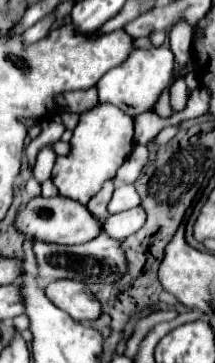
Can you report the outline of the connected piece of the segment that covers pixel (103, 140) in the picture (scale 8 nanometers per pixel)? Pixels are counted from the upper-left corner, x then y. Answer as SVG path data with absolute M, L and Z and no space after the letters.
M99 103L95 109L81 113L81 121L79 121L79 125L73 131L73 137L71 137L69 145L71 145L71 151L65 157L57 157L57 161L55 161L55 167L53 167L53 183L55 183L55 187L59 189L61 195L65 195L69 199L75 199L75 201L79 201L83 205L87 205L89 199L101 189L103 181L113 179L117 167L131 153L131 149L133 149L133 119L127 113L123 113L121 109L117 109L115 105Z

